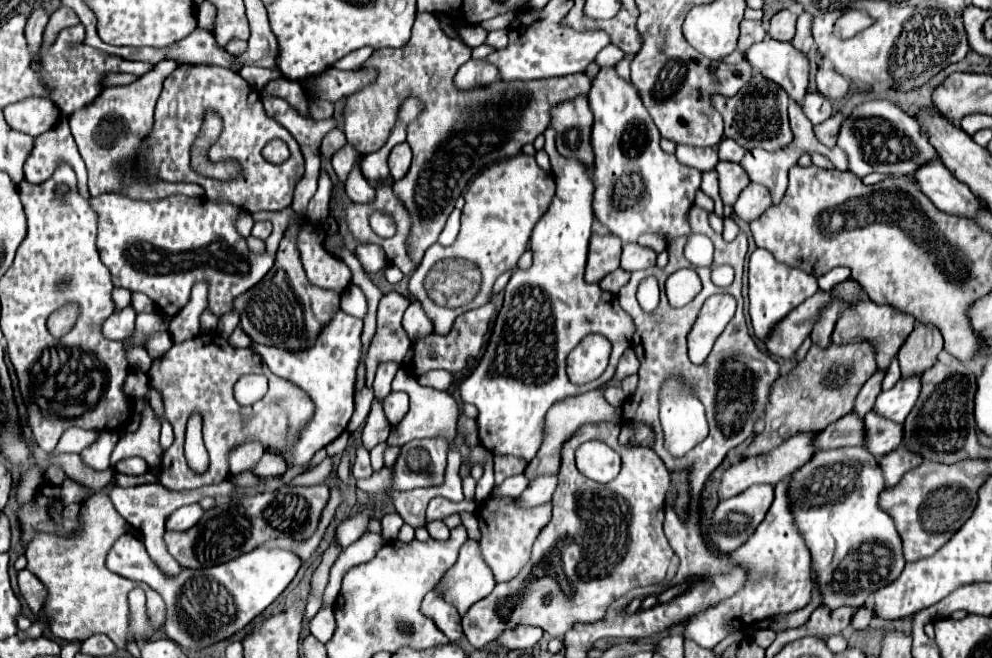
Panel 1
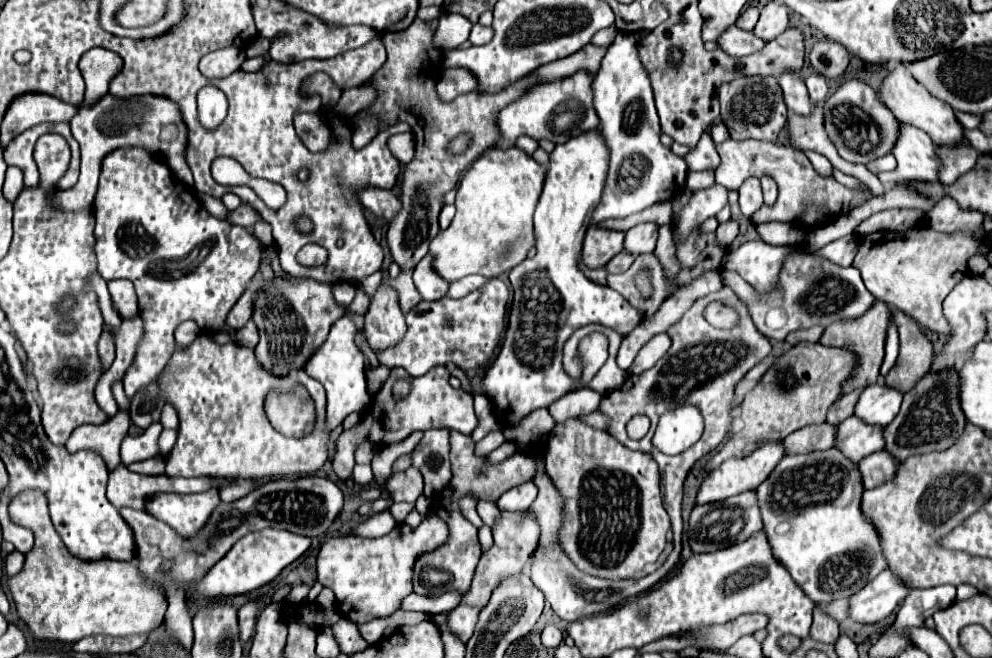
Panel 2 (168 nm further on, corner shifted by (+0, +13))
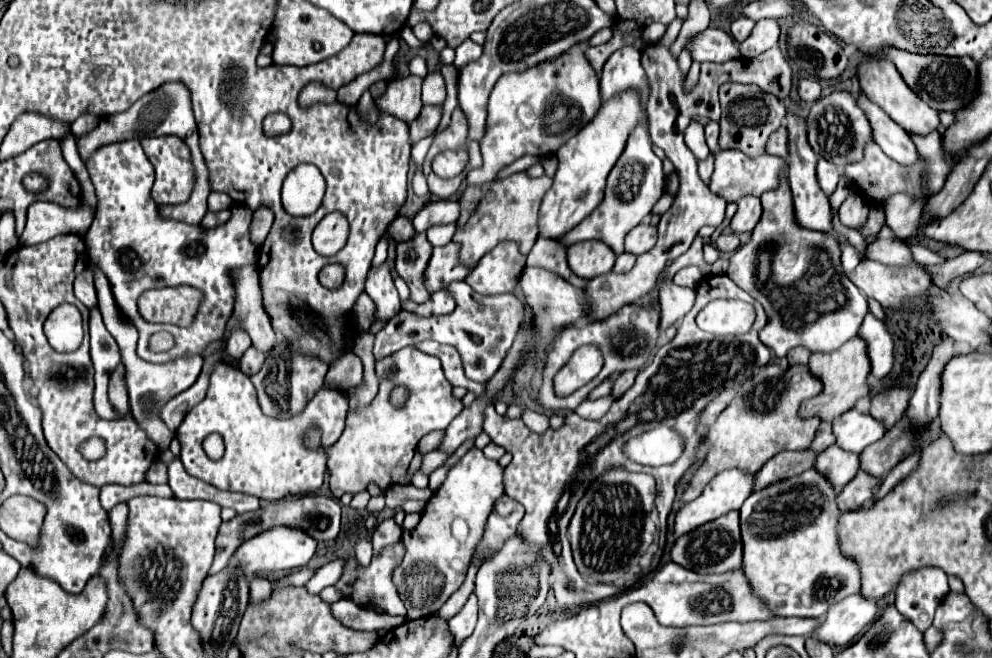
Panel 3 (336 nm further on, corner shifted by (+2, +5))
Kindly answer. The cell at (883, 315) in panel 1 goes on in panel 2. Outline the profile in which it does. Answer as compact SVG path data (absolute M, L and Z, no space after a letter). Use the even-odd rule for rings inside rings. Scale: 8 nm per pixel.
M875 302L869 312L865 312L857 320L847 320L847 322L835 322L829 328L825 328L821 336L821 344L825 346L837 346L837 348L849 348L857 356L857 368L853 376L843 384L843 394L849 394L853 390L863 390L871 384L877 382L879 376L879 366L883 362L883 346L885 346L885 336L887 336L887 326L891 322L891 312L885 302Z

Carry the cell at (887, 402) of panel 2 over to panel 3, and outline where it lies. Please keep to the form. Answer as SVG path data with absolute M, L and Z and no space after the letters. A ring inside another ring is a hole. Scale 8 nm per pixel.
M851 408L839 418L833 420L837 446L841 446L847 452L863 452L869 444L883 438L887 428L875 420L871 414L861 414L859 410Z

